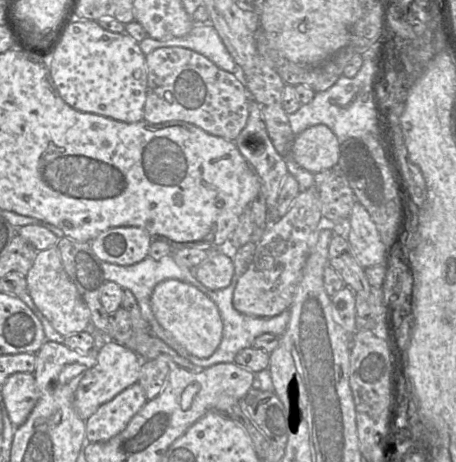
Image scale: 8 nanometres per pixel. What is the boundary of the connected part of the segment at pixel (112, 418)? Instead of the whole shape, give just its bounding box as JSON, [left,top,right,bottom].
[85,383,147,443]

